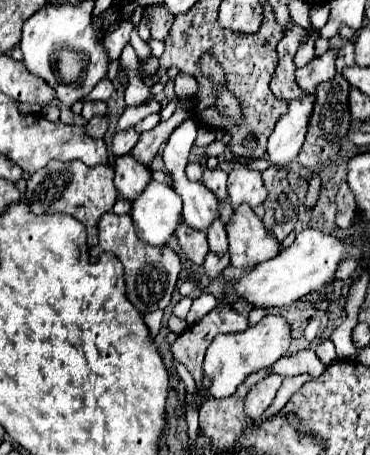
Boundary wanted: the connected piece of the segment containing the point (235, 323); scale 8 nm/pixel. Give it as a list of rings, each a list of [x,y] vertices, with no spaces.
[[[218,303],[208,315],[204,315],[202,321],[194,323],[190,329],[178,335],[178,339],[170,345],[170,351],[174,355],[174,361],[182,363],[194,381],[202,381],[204,353],[212,339],[220,333],[244,331],[246,327],[248,319],[244,315],[236,313],[230,305]]]

